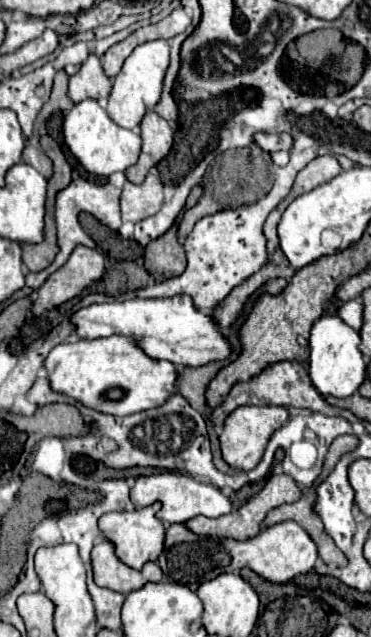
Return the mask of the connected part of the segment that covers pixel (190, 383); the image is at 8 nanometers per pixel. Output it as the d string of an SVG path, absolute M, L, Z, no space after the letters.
M221 360L217 364L205 364L201 368L183 368L177 376L177 392L181 396L185 396L185 400L207 420L207 412L205 412L205 388L209 384L209 380L223 368L227 366L227 360Z

